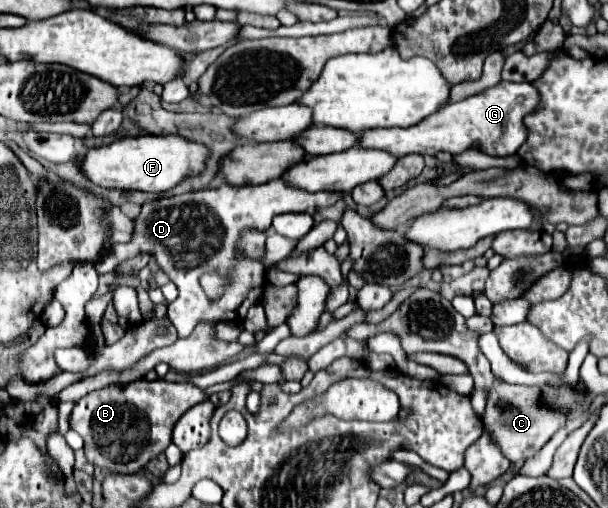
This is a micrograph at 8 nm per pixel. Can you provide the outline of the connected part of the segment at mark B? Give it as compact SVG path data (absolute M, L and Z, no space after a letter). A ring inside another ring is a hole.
M138 380L130 384L114 384L90 392L74 404L70 428L84 440L88 462L118 474L140 472L150 458L162 454L172 442L174 422L184 410L202 402L206 394L192 384L176 384L164 380Z

